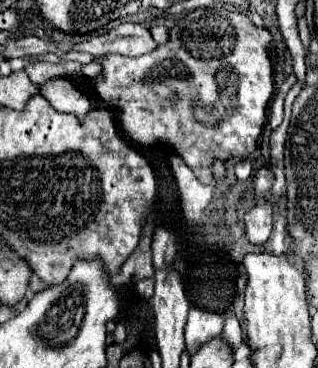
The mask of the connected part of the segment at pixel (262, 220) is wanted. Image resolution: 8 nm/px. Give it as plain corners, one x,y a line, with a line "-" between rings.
271,202
265,204
257,204
253,206
247,214
245,214
245,232
251,244
265,244
271,228
273,228
273,206

